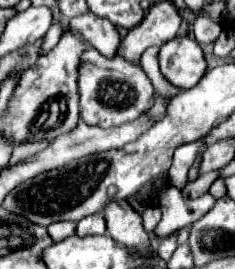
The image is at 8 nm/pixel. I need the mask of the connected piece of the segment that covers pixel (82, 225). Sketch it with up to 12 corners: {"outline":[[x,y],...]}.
{"outline":[[102,214],[86,216],[76,226],[78,236],[106,232]]}

